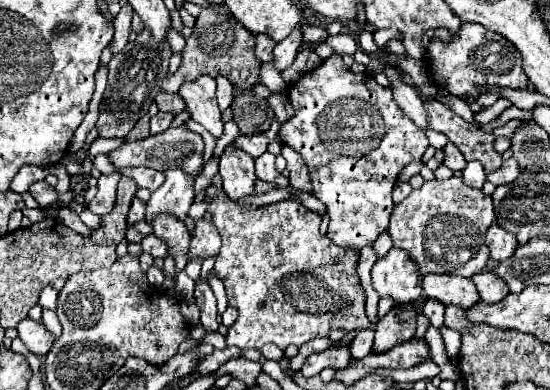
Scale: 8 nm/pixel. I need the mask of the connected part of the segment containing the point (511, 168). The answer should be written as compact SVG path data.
M511 157L511 159L503 161L501 169L497 169L497 171L491 173L491 175L487 175L487 181L493 183L495 187L497 187L497 185L507 185L507 183L515 181L519 173L521 173L521 171L519 171L519 163Z

